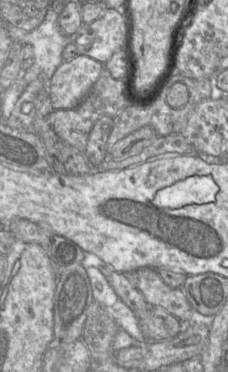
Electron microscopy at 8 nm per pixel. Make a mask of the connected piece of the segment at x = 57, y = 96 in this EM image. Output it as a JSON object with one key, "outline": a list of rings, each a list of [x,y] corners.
{"outline":[[[85,55],[63,61],[49,80],[49,96],[55,110],[73,109],[89,94],[104,64]]]}

